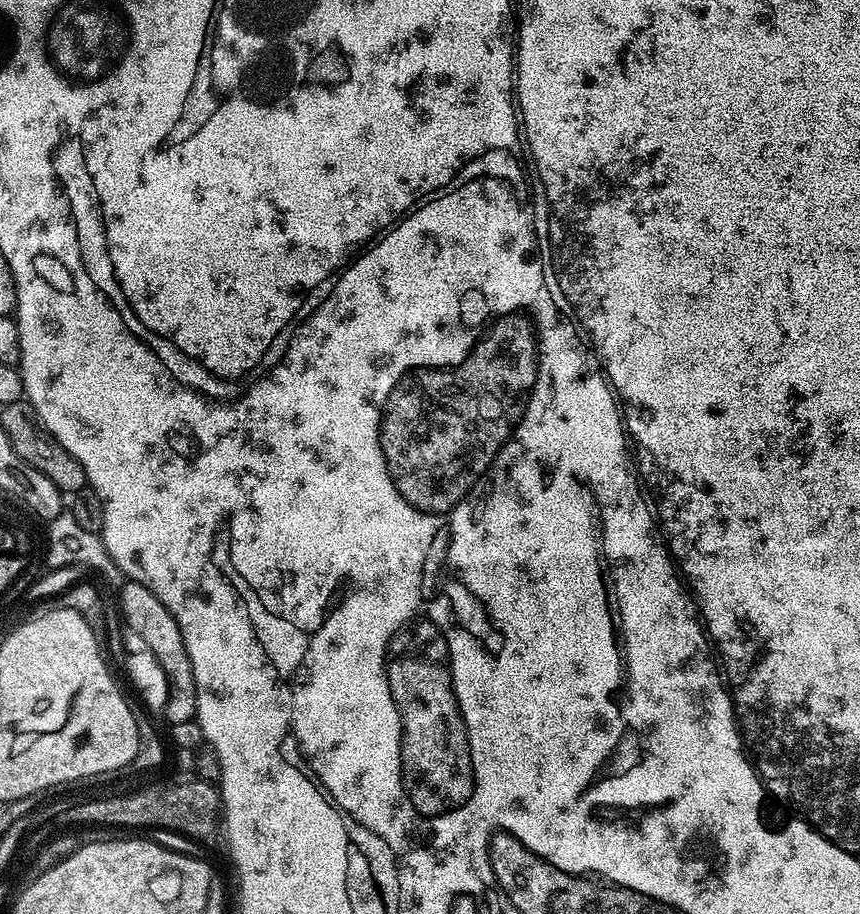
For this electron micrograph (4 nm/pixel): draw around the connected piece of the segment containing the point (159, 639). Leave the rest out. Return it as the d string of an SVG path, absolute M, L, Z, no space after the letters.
M128 580L119 588L118 596L118 612L127 631L132 631L141 640L139 643L148 649L165 671L168 693L163 719L168 719L169 725L195 720L198 694L194 682L194 666L190 666L190 654L186 654L186 642L182 642L182 630L178 630L178 622L174 622L170 610L166 610L166 606L162 606L162 602L158 602L158 598L154 598L154 594L150 594L150 590L146 590L146 586L138 582Z

